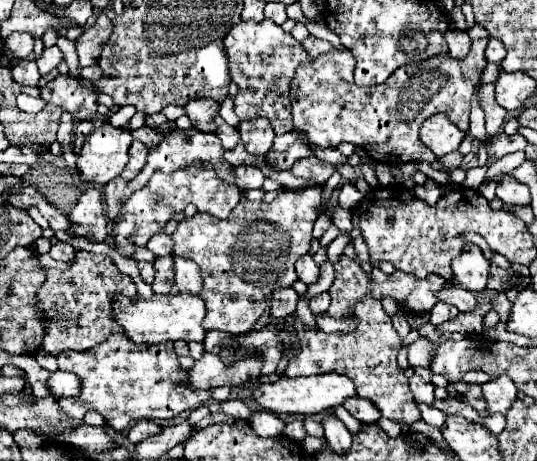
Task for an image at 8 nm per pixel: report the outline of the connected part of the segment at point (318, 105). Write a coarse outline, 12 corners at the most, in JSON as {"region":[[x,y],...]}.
{"region":[[488,38],[462,62],[406,64],[354,84],[350,50],[300,66],[294,128],[378,163],[426,161],[420,126],[468,132]]}

